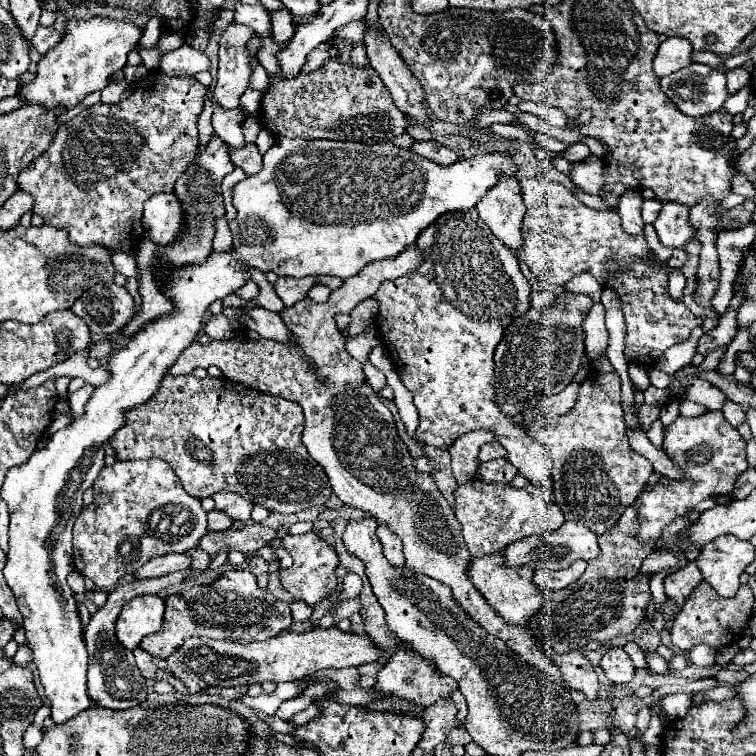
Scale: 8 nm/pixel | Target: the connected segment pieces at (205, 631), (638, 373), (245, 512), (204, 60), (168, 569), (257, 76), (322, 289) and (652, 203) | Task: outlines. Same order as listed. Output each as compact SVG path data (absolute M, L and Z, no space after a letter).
M231 569L225 571L217 581L213 581L211 585L201 585L201 587L193 587L187 591L181 591L177 595L169 595L165 599L165 619L163 625L157 633L143 637L141 647L151 653L157 655L161 659L169 657L175 649L179 649L179 645L183 643L183 639L187 637L209 637L209 639L229 639L229 641L263 641L263 637L273 637L279 635L281 631L289 629L289 625L293 623L291 611L289 611L289 603L275 599L269 591L261 591L257 587L255 575L249 571L241 571L241 569Z
M629 363L629 377L631 377L633 387L637 387L637 389L643 389L645 391L649 387L647 373L639 365L635 365L635 363Z
M221 491L221 493L215 493L213 495L213 501L215 501L215 509L217 511L223 511L227 513L231 519L235 521L243 521L247 523L251 519L251 501L235 495L235 493L227 493L227 491Z
M181 45L179 49L165 53L161 57L159 69L167 75L175 75L175 77L191 77L195 73L201 71L209 71L211 69L211 61L203 51L193 49L191 45Z
M171 553L171 555L163 555L163 557L153 557L151 561L147 561L143 565L143 569L137 569L133 573L135 579L147 579L147 577L159 577L159 575L167 575L173 571L181 571L187 569L191 565L191 559L183 553Z
M251 59L251 79L249 79L249 87L251 89L257 89L257 91L265 91L267 87L267 79L269 79L269 73L263 69L263 65L259 63L259 59Z
M315 285L311 291L309 291L309 299L317 301L317 303L325 303L331 295L331 289L325 287L325 285Z
M643 199L643 205L641 205L641 211L643 211L643 221L645 223L653 223L657 217L659 217L659 211L661 211L661 205L663 201L659 199Z

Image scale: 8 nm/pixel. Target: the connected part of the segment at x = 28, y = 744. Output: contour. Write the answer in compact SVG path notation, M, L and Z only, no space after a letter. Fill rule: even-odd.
M31 725L31 727L27 727L27 731L23 735L23 745L25 745L25 749L35 749L35 745L39 745L41 739L43 739L41 731L35 725Z

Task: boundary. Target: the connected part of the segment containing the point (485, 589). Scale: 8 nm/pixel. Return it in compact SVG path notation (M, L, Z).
M497 553L491 557L471 559L469 579L481 591L481 595L487 599L487 603L495 609L495 613L499 613L499 617L503 617L503 621L507 625L517 625L517 627L527 629L531 617L535 613L539 613L545 603L545 595L533 583L533 571L527 569L527 565L505 567L503 557L497 557Z

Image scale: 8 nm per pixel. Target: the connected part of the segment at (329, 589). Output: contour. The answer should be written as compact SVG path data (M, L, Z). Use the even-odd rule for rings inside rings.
M313 531L305 533L305 535L285 535L285 537L281 537L281 545L293 557L293 565L289 569L279 571L279 581L295 599L305 601L307 605L315 607L323 599L329 599L337 593L335 571L339 567L339 557L337 557L337 551L333 549L333 545L319 539L319 535L315 535Z

